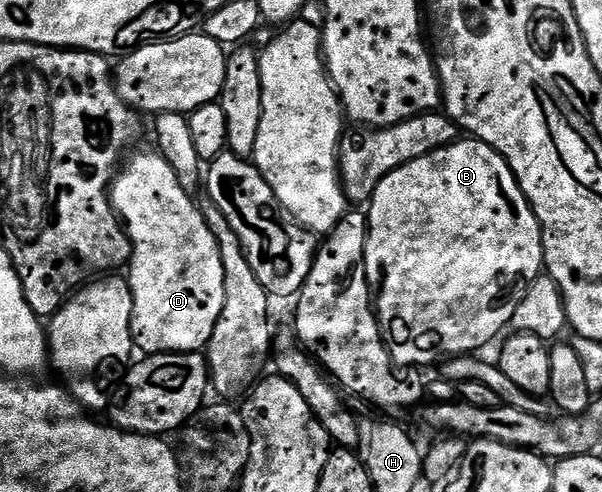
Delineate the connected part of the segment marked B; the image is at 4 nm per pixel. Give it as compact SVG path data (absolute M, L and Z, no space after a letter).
M460 138L454 144L425 154L425 158L413 158L413 162L405 162L405 166L385 174L385 178L381 178L381 182L375 187L366 214L367 245L363 265L367 284L375 291L373 307L375 319L379 322L379 331L383 334L392 360L400 368L435 364L439 359L442 361L444 358L478 353L480 351L478 348L485 347L503 327L506 329L510 325L521 298L525 298L531 283L544 271L543 231L537 222L535 211L529 206L505 158L485 142L474 138Z

